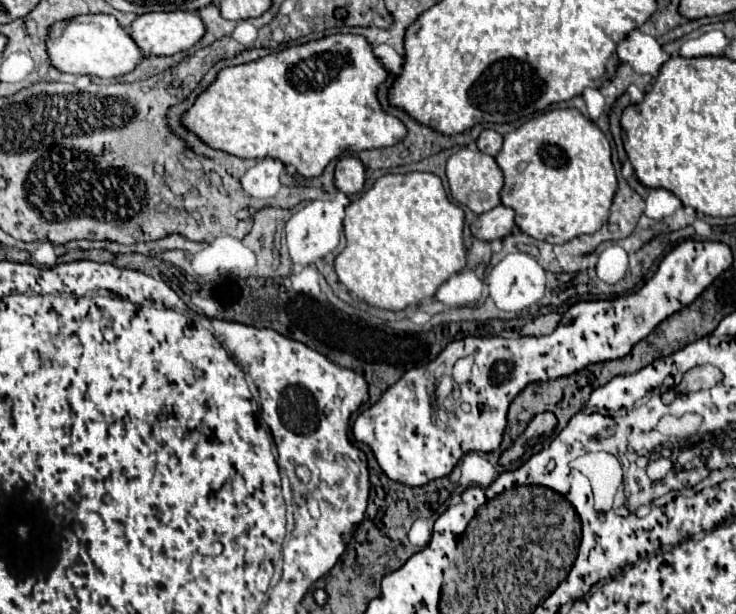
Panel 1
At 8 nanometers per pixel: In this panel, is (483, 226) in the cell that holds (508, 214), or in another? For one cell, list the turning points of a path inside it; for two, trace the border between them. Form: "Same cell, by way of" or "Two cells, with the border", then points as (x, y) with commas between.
Same cell, by way of (495, 222)

